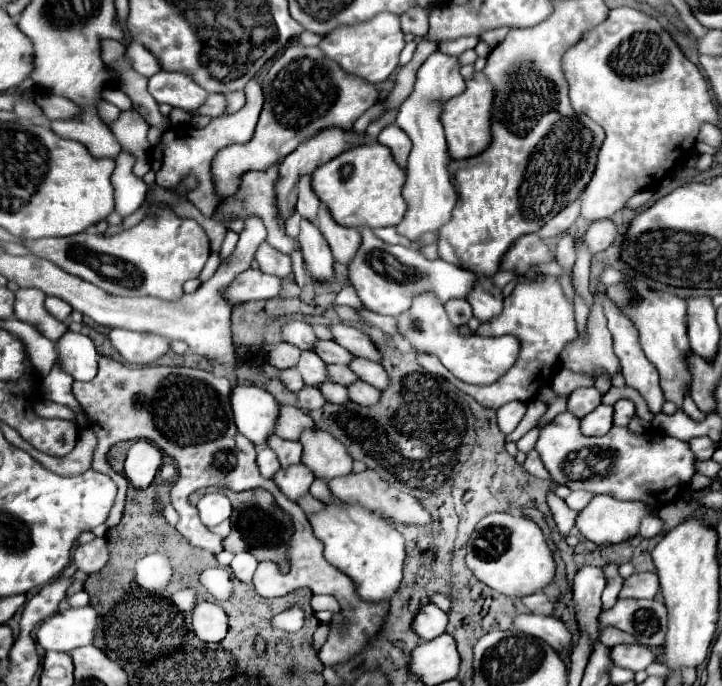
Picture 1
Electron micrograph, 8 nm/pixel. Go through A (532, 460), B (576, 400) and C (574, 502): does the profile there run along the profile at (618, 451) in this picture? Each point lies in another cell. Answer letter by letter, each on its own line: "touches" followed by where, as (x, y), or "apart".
A: touches (542, 462)
B: touches (573, 414)
C: touches (584, 489)

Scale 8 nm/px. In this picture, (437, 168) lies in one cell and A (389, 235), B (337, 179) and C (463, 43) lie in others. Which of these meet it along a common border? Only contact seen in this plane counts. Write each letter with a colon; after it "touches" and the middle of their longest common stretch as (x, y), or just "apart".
A: touches (403, 235)
B: touches (403, 198)
C: touches (446, 53)

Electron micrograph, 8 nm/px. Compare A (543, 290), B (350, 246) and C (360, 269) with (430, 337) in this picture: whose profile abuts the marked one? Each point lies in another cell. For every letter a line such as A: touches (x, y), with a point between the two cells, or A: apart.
A: touches (479, 336)
B: apart
C: touches (416, 296)

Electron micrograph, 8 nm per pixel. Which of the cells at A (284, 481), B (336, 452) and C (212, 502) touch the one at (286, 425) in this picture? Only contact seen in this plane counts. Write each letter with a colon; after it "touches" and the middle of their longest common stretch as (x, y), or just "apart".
A: apart
B: touches (304, 430)
C: apart

